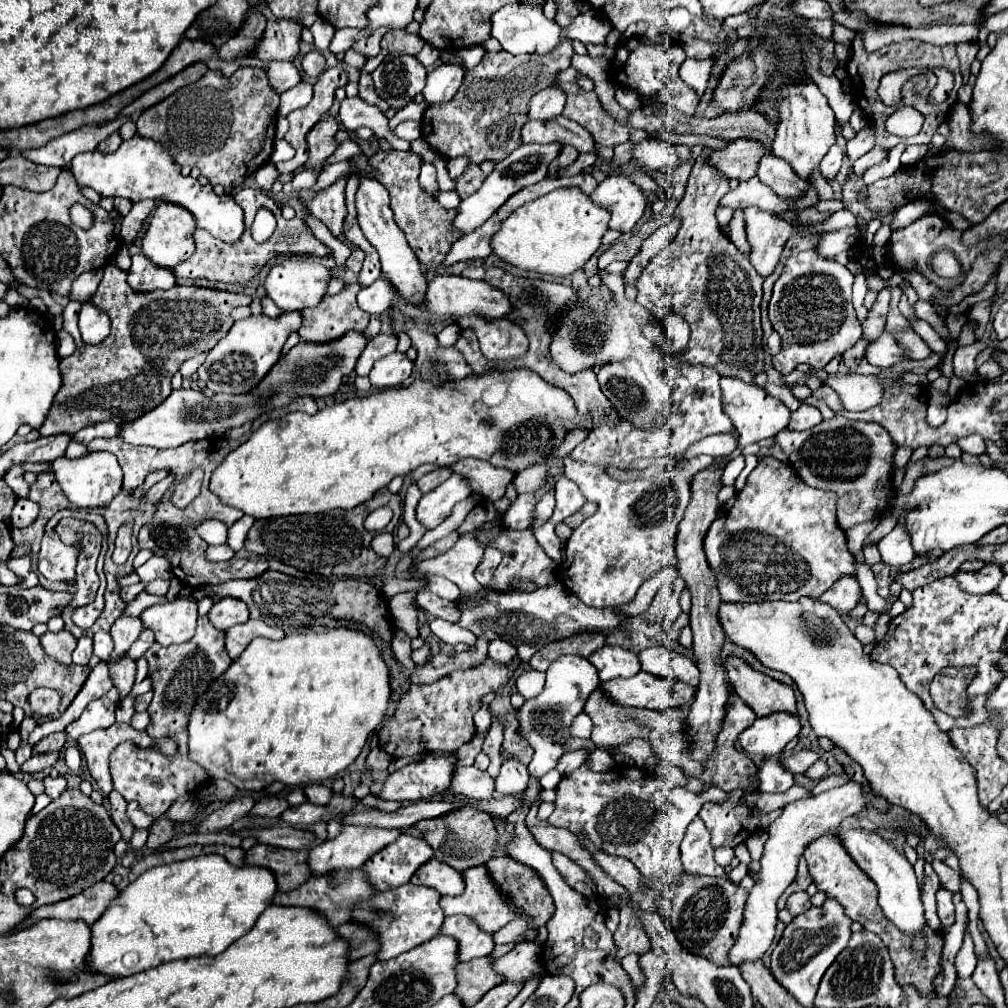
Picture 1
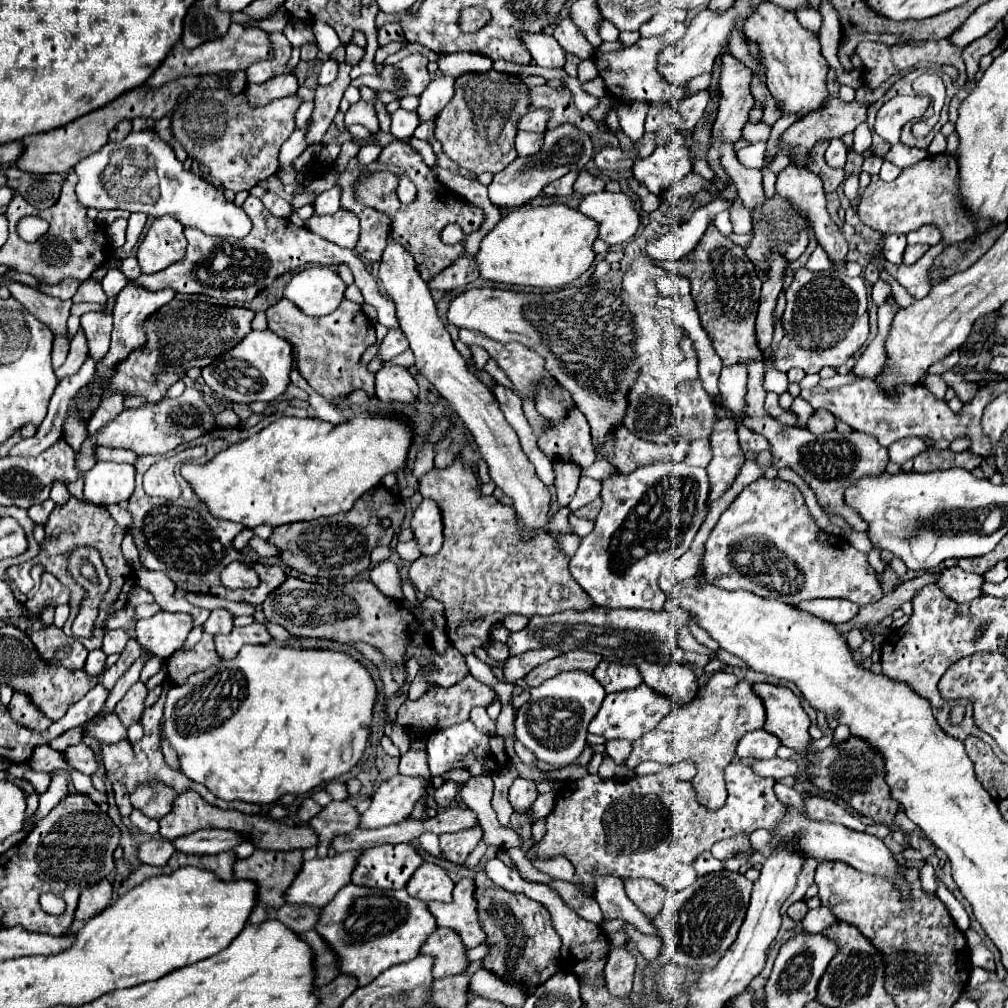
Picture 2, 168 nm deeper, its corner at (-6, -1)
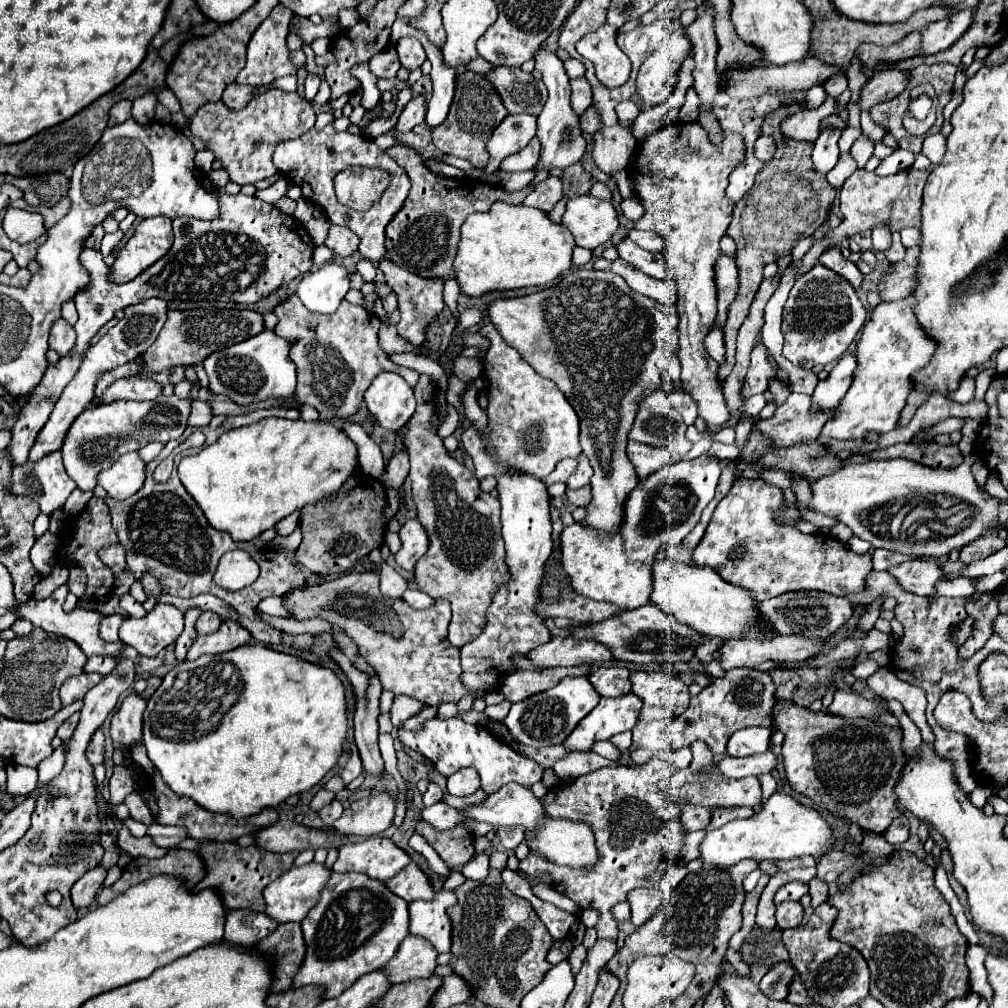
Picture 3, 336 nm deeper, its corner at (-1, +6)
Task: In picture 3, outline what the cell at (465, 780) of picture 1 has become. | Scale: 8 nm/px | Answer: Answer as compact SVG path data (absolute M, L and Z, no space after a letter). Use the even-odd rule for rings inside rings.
M429 783L429 789L427 789L427 793L423 795L425 805L435 805L435 803L439 803L441 799L443 799L443 789L441 789L437 783Z

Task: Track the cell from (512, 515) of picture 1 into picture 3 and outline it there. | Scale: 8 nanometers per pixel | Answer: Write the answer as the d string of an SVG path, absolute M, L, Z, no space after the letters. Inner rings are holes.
M703 453L697 459L683 459L677 463L669 463L655 473L647 475L645 479L639 479L635 491L627 497L627 503L623 505L623 523L619 525L619 531L613 531L611 535L603 535L601 531L595 531L595 527L585 527L581 523L573 523L563 529L561 543L563 543L563 569L573 581L573 589L589 599L595 601L611 601L619 607L627 610L635 609L649 602L651 597L651 563L655 555L661 549L667 549L671 545L677 545L683 541L685 535L699 523L701 511L715 495L715 485L721 475L721 465L717 457L711 457Z

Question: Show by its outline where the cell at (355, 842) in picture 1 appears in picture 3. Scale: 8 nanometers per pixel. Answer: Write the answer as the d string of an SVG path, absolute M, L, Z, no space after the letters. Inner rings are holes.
M305 863L299 867L291 867L291 871L285 871L279 879L275 879L275 883L267 885L263 895L265 895L265 903L267 903L267 915L271 915L275 921L279 923L287 923L287 921L303 921L309 913L311 907L315 907L315 903L319 901L319 895L323 891L323 887L327 885L327 879L331 877L331 869L327 869L321 863Z

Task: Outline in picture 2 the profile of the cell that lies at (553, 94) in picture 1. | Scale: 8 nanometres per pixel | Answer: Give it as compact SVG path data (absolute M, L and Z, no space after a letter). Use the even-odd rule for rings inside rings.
M530 110L518 120L516 128L518 130L528 130L528 132L544 132L546 122L548 122L548 112L546 110Z

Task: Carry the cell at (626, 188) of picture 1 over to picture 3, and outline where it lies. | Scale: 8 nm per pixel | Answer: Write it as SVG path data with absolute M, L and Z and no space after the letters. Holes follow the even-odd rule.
M577 195L569 199L563 223L573 233L577 245L595 249L607 243L619 229L617 211L611 201L593 195Z

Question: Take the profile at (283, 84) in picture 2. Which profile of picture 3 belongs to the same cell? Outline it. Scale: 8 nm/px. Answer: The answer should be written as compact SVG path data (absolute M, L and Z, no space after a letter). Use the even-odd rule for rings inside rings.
M231 83L231 85L225 89L221 101L223 101L227 107L231 107L231 109L243 109L243 107L251 101L251 97L253 97L255 91L257 91L255 87L243 87L243 85L239 85L239 83Z

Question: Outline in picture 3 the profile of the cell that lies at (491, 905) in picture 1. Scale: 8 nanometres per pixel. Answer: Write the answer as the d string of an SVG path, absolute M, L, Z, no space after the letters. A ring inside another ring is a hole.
M439 891L431 903L427 901L411 901L409 915L411 927L409 933L421 935L433 943L439 953L447 953L451 949L451 917L447 909L455 905L455 891Z

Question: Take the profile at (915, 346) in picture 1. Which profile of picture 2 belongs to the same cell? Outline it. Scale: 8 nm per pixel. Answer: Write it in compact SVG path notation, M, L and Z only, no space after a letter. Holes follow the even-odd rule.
M850 372L846 375L836 374L832 378L821 379L819 382L819 385L827 390L830 390L830 389L834 389L834 388L840 388L843 385L851 384L858 380L860 380L860 378L858 378L858 376L854 376L854 374L852 374L852 372Z

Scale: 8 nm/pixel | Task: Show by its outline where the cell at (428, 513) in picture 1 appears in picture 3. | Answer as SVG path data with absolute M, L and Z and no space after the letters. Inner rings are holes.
M407 519L405 525L399 531L399 537L403 541L399 553L395 555L395 561L399 567L413 571L417 559L421 555L425 555L427 547L429 547L429 535L425 531L425 527L419 523L419 519Z

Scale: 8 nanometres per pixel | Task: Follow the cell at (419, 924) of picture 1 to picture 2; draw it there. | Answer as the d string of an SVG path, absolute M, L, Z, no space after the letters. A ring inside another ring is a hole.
M350 882L320 910L314 930L336 954L340 974L354 976L358 986L366 986L390 966L416 958L420 946L436 930L436 922L432 922L426 904L410 898L406 890L378 890Z

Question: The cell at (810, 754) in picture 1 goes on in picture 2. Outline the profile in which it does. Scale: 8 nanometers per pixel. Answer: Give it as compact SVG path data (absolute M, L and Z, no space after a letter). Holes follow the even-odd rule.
M770 758L770 760L756 760L752 764L752 770L758 776L768 776L768 778L784 778L784 776L794 776L796 774L796 762L794 760L782 760L782 758Z

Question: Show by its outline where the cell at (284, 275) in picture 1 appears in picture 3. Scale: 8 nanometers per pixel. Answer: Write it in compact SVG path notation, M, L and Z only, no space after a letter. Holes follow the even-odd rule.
M325 263L323 267L303 275L297 285L297 297L315 313L333 313L349 291L351 273L337 263Z

